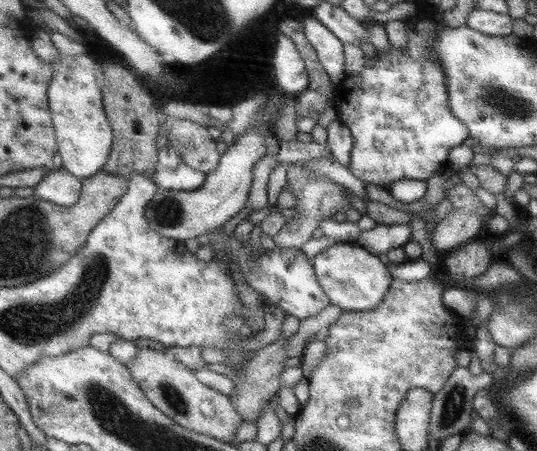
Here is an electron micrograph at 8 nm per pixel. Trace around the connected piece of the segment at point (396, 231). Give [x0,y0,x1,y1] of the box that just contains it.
[357,223,412,255]

